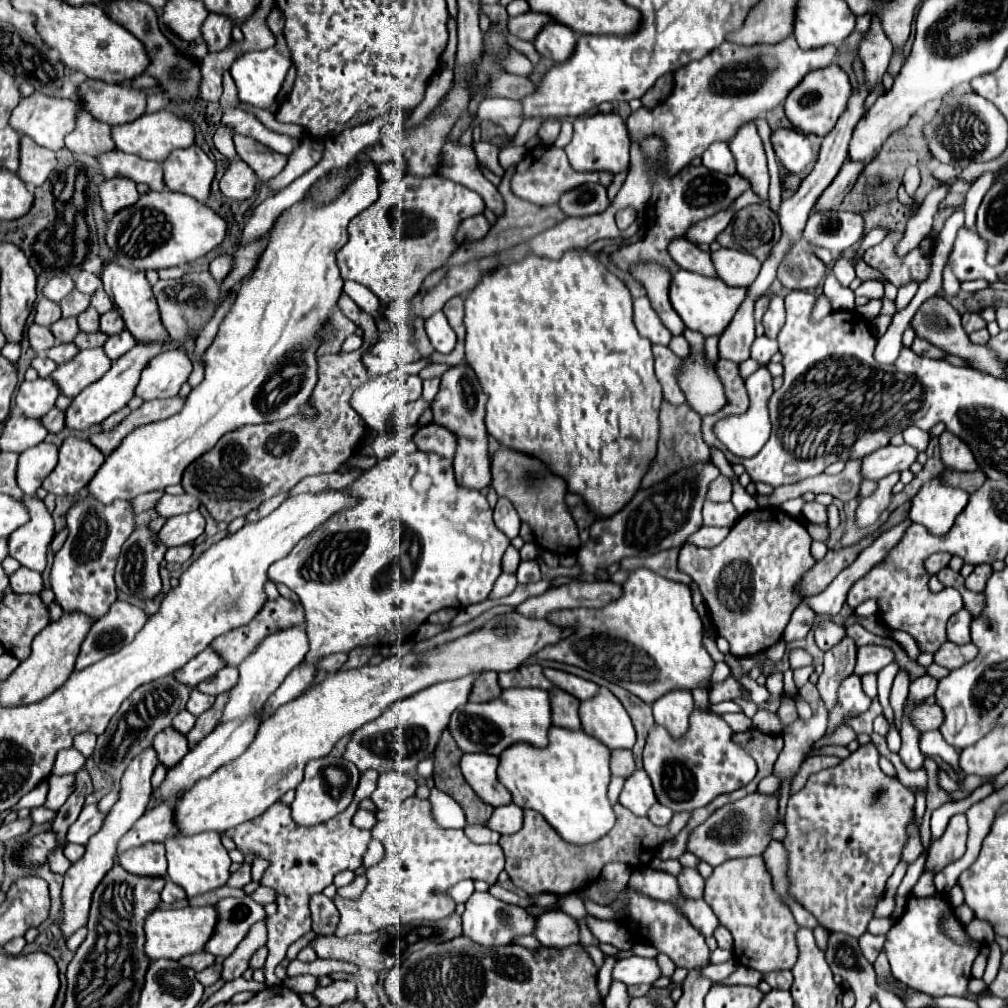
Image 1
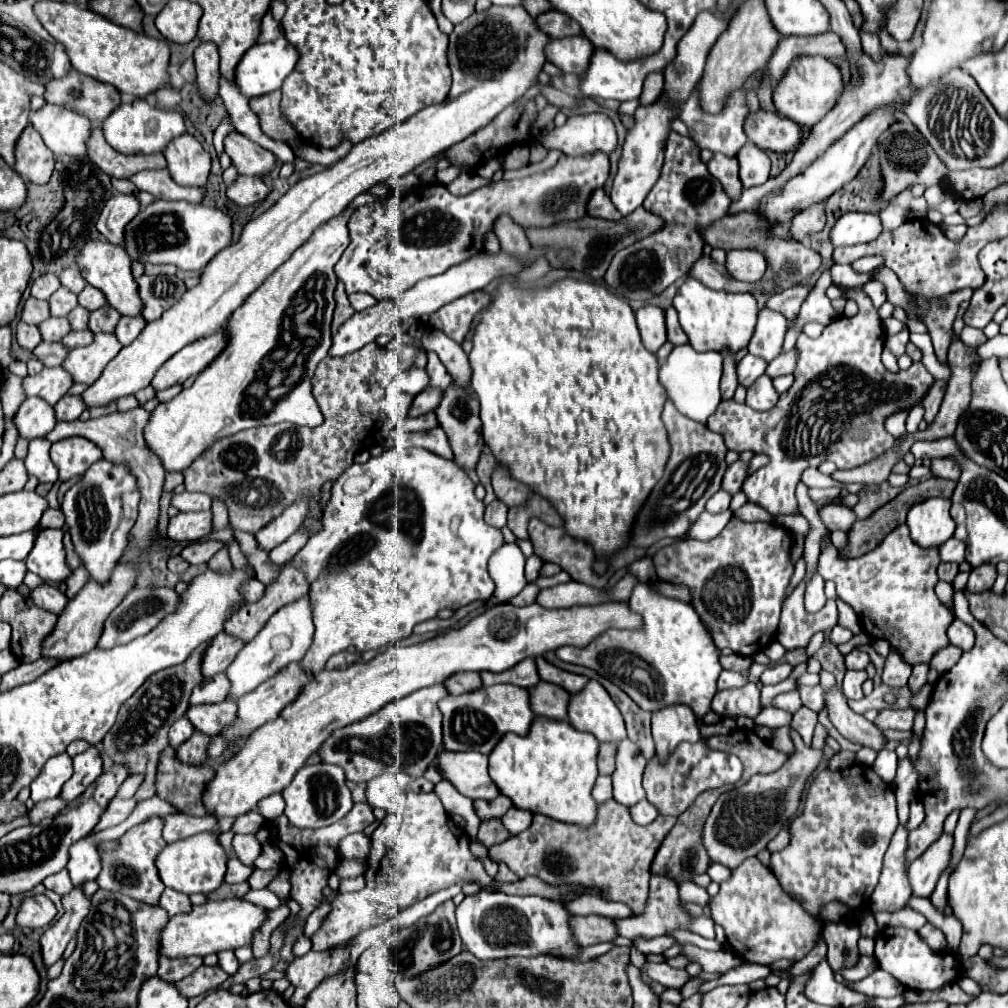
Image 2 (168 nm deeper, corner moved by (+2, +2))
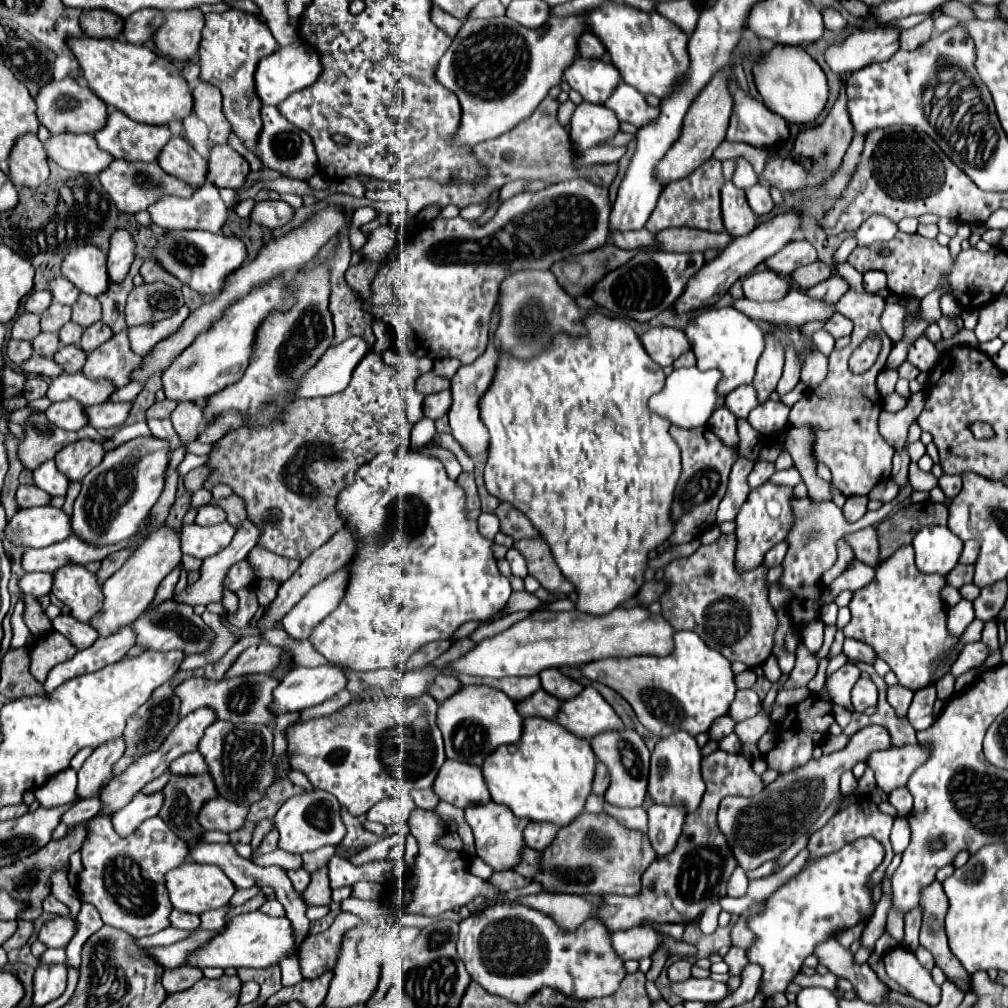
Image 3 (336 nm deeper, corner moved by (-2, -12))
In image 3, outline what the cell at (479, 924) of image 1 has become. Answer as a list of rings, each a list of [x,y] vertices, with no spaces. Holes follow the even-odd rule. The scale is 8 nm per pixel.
[[[496,903],[460,921],[458,955],[468,973],[488,993],[524,1003],[540,987],[552,987],[574,999],[604,997],[618,989],[626,971],[608,943],[608,929],[588,919],[576,931],[562,929],[552,917],[518,903]]]

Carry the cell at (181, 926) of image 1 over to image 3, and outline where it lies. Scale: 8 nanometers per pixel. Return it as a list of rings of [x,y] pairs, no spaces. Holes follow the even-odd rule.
[[[260,911],[242,913],[230,919],[220,933],[216,933],[204,947],[198,947],[188,955],[188,965],[206,969],[206,967],[270,967],[276,965],[284,955],[294,951],[292,925],[286,917],[268,917]]]

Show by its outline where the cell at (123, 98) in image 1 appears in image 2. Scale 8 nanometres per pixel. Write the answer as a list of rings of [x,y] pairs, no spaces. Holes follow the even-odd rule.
[[[70,69],[64,77],[48,81],[44,101],[86,115],[94,125],[100,125],[120,105],[120,93],[112,85]]]

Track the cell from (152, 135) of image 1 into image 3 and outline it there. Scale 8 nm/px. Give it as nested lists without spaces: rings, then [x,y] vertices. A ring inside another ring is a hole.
[[[112,111],[106,127],[102,127],[94,137],[98,147],[116,159],[154,163],[164,145],[172,139],[172,133],[166,125],[138,123],[122,111]]]

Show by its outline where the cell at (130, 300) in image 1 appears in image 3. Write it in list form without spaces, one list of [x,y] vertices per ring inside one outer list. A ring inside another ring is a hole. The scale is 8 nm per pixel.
[[[94,245],[72,249],[62,263],[62,273],[82,293],[98,297],[108,291],[110,275],[106,269],[106,253]]]

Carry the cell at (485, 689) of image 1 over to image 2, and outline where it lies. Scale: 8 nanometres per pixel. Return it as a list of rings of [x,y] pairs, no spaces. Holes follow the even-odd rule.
[[[470,671],[454,673],[452,677],[448,677],[448,681],[444,681],[444,687],[446,687],[448,693],[452,693],[452,695],[462,695],[462,693],[474,691],[474,689],[478,689],[480,685],[482,685],[480,675],[478,675],[478,673],[470,673]]]

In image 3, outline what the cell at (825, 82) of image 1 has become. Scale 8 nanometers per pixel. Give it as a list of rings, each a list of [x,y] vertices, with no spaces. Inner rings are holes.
[[[790,45],[772,47],[754,67],[754,81],[764,105],[794,125],[812,125],[828,103],[828,79],[820,65],[802,49]]]

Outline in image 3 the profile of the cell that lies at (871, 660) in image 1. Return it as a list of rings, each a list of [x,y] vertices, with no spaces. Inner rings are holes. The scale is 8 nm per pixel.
[[[844,665],[836,673],[826,677],[826,687],[830,691],[832,701],[846,707],[846,699],[850,697],[850,691],[858,679],[860,679],[860,669],[856,665]]]

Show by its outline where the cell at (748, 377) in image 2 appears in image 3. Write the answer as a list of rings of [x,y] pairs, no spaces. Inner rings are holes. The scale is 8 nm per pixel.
[[[752,383],[748,385],[740,385],[736,387],[732,393],[728,393],[726,397],[726,407],[736,415],[736,417],[746,417],[752,407],[758,405],[758,399],[756,399],[756,389]]]

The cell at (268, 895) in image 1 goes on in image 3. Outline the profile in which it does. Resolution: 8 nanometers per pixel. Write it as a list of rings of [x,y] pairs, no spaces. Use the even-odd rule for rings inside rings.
[[[302,867],[300,869],[294,869],[294,871],[288,871],[288,877],[290,877],[290,881],[292,881],[292,887],[294,887],[294,891],[304,891],[306,887],[308,887],[308,883],[310,883],[310,875],[308,875],[308,871],[304,871]]]

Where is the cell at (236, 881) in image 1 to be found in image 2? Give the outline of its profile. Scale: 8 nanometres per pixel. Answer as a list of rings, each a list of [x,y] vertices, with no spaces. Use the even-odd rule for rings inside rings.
[[[252,833],[252,835],[234,835],[232,847],[234,847],[238,859],[240,859],[244,865],[252,865],[254,859],[260,855],[260,849],[262,849],[254,833]]]

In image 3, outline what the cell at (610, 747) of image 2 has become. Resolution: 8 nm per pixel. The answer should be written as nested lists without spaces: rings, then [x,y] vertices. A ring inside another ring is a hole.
[[[596,763],[596,777],[594,777],[592,793],[604,795],[608,787],[610,787],[610,775],[608,775],[608,769],[606,769],[604,763]]]

